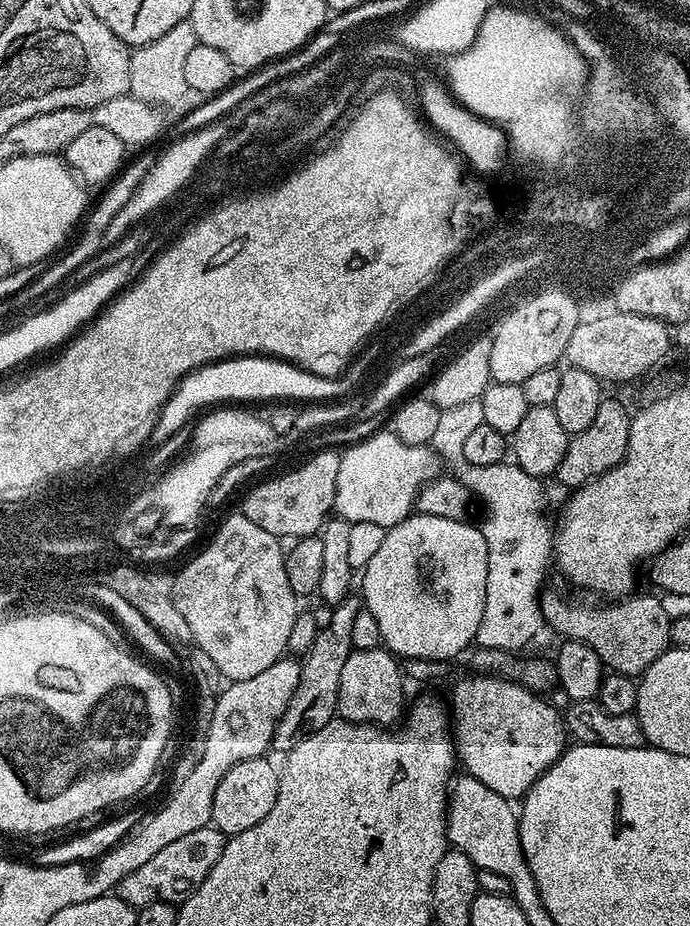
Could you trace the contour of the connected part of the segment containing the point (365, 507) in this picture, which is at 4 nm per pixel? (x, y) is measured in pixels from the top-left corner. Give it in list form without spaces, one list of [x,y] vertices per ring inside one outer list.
[[[379,430],[340,452],[338,480],[332,507],[339,519],[349,524],[375,522],[389,529],[400,524],[416,507],[420,487],[442,472],[442,461],[428,446],[410,446],[391,430]]]

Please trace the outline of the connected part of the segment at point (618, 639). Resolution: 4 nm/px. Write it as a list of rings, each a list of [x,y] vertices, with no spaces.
[[[545,587],[540,593],[540,612],[545,625],[564,640],[586,642],[602,658],[605,669],[623,676],[639,678],[672,644],[670,626],[673,617],[668,616],[661,597],[633,594],[615,602],[597,602],[588,594],[563,596],[556,588]]]

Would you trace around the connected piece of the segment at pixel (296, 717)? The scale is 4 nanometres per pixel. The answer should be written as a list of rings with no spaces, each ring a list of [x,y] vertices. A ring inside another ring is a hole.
[[[349,594],[341,604],[335,605],[330,626],[320,630],[307,652],[303,653],[298,690],[294,690],[294,698],[290,698],[290,706],[286,706],[274,730],[272,748],[280,751],[280,754],[287,754],[310,730],[322,730],[322,726],[329,724],[337,715],[338,681],[346,658],[354,650],[350,642],[350,629],[354,626],[354,617],[360,613],[361,607],[361,597],[356,594]]]

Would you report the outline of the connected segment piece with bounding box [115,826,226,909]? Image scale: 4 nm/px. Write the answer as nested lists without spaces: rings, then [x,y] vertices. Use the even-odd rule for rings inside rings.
[[[211,826],[177,838],[159,854],[154,854],[154,858],[147,860],[140,869],[126,874],[126,878],[118,882],[115,895],[135,909],[150,906],[150,902],[166,902],[177,906],[183,904],[190,898],[190,894],[194,894],[194,890],[198,890],[198,886],[202,886],[206,874],[214,870],[214,862],[222,858],[225,839],[224,833]]]

